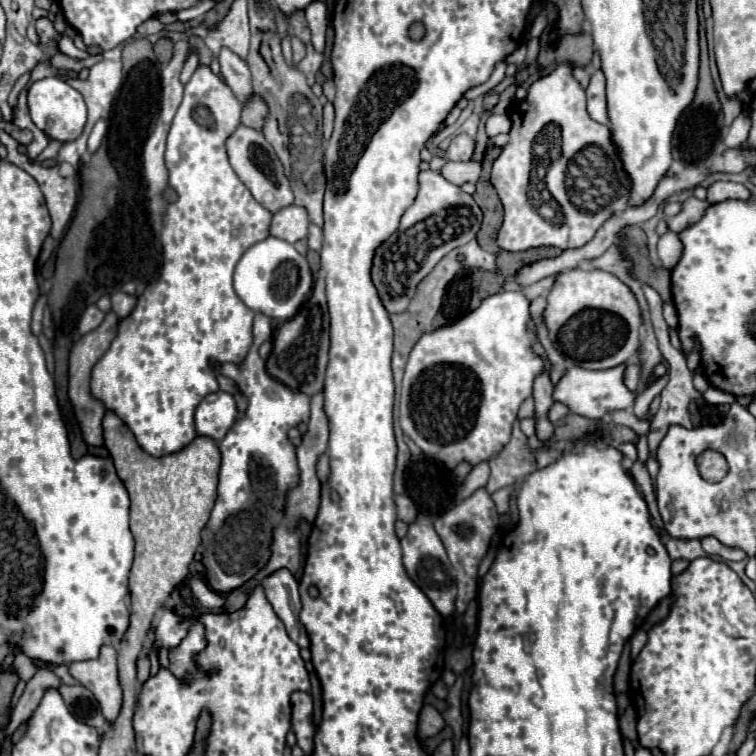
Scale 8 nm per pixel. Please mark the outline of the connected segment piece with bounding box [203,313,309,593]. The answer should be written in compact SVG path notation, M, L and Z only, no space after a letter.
M257 313L253 322L253 343L251 349L249 349L249 353L247 353L245 365L233 365L233 363L223 363L223 365L221 365L221 373L223 373L225 377L231 377L231 379L237 383L237 387L239 387L241 391L245 391L243 395L248 399L248 407L243 419L237 420L235 425L229 429L229 433L225 435L225 439L219 441L219 451L221 451L219 495L217 495L215 507L213 507L213 511L211 511L211 519L209 519L209 523L205 525L205 531L207 531L207 533L203 533L203 565L205 565L205 569L207 569L207 577L209 577L211 589L215 589L215 591L219 591L219 593L229 593L229 591L241 587L247 579L251 579L251 577L267 563L267 559L269 559L269 545L271 545L271 531L273 531L273 527L275 527L275 525L281 521L281 517L283 517L283 515L281 515L281 507L283 507L285 491L289 489L289 483L297 483L297 465L293 463L293 459L295 459L295 447L289 443L287 431L289 431L291 427L295 427L297 423L309 419L309 411L307 411L307 407L309 407L309 395L305 395L305 393L301 393L301 391L289 391L289 387L285 387L283 383L277 383L277 381L265 371L265 361L259 357L257 351L259 351L259 345L261 345L265 339L269 339L269 337L271 337L271 319L269 319L267 315Z

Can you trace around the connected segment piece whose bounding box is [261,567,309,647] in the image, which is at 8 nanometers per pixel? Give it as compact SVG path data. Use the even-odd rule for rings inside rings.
M277 569L269 577L261 581L265 595L269 603L273 605L277 617L285 623L289 637L299 645L299 647L309 647L309 639L303 635L303 627L299 621L299 611L301 611L301 599L297 591L297 581L289 569Z

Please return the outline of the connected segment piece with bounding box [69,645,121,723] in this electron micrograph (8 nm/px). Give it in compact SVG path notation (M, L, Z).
M111 645L101 647L101 655L93 661L77 661L69 665L71 677L93 691L99 707L111 723L121 709L121 687L117 679L117 651Z

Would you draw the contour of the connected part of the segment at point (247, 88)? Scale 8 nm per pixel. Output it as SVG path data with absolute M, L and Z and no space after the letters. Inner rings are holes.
M223 47L219 51L219 65L221 65L221 75L225 77L227 85L233 89L239 101L247 101L249 95L253 95L251 87L251 73L247 63L235 55L231 49Z

